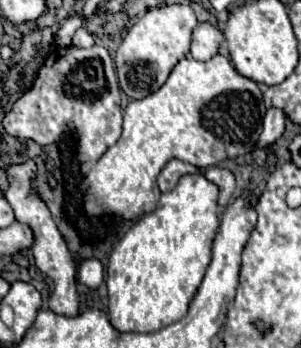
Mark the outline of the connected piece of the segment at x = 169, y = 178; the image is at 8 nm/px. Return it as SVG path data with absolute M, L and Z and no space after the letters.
M172 159L172 161L164 167L164 171L160 173L160 177L158 177L158 187L160 187L162 193L172 191L182 175L190 175L190 173L196 173L196 171L198 171L198 169L196 169L194 165L188 165L188 163L184 163L184 161Z

